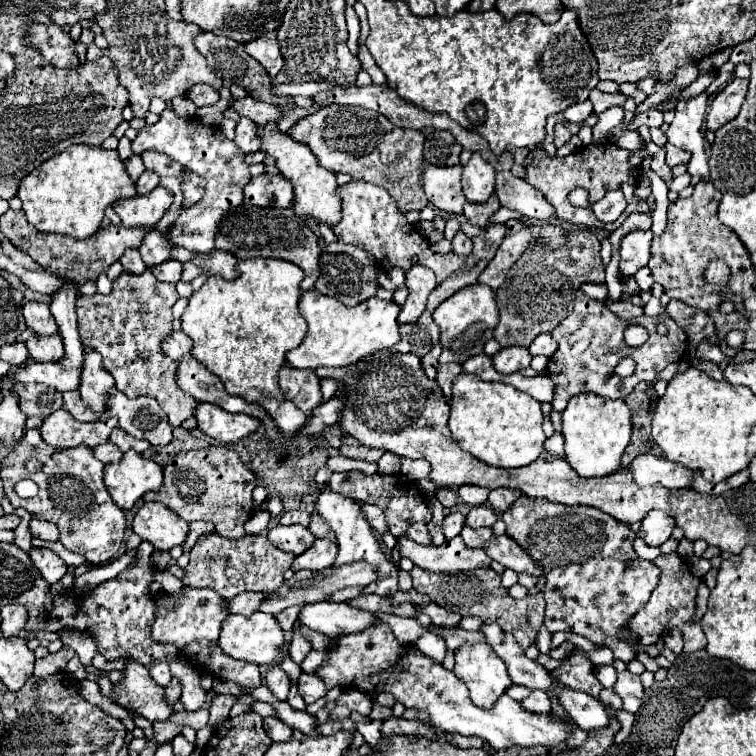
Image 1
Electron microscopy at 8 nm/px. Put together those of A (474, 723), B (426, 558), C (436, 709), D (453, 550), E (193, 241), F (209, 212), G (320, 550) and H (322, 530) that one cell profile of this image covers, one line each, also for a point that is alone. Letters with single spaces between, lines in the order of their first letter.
A C
B D
E F
G
H

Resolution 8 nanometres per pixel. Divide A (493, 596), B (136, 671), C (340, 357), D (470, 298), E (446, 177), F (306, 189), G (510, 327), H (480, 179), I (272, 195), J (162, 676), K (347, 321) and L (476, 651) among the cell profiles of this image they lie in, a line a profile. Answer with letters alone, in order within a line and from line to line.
A
B
C K
D
E
F
G
H
I
J
L

